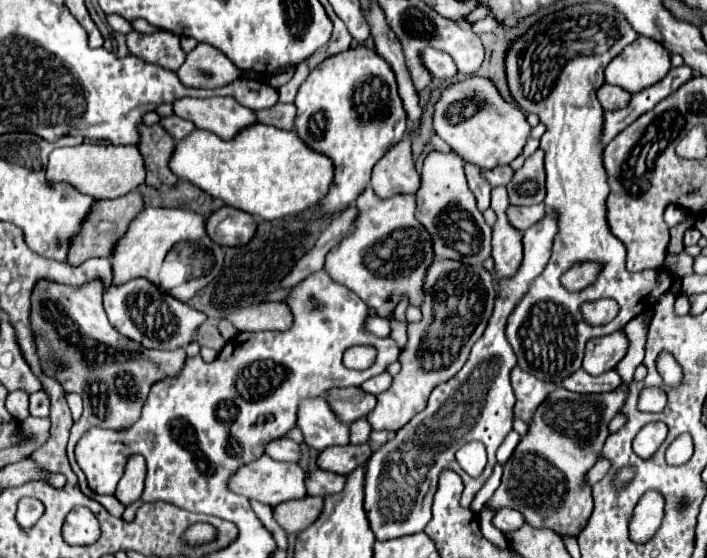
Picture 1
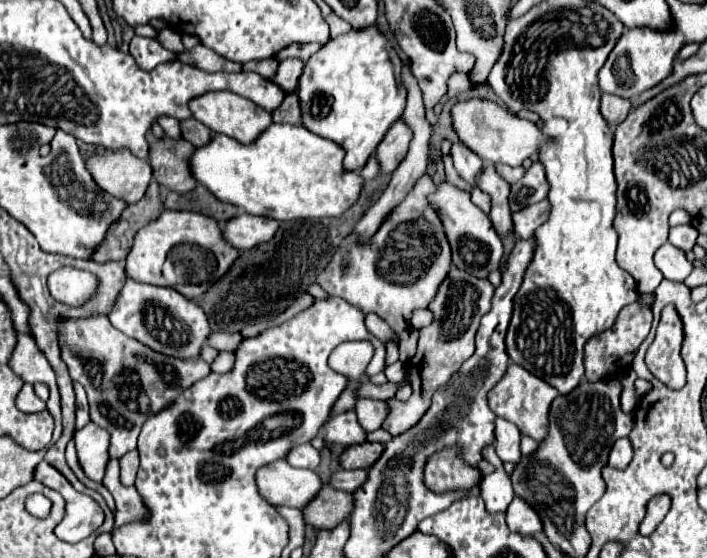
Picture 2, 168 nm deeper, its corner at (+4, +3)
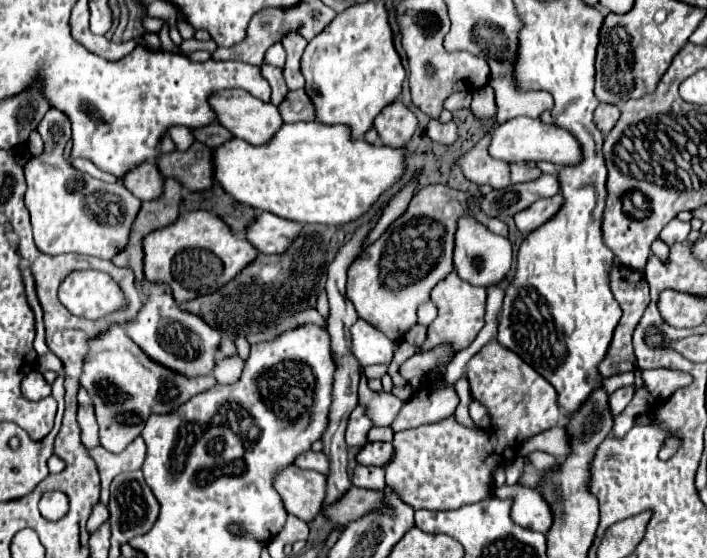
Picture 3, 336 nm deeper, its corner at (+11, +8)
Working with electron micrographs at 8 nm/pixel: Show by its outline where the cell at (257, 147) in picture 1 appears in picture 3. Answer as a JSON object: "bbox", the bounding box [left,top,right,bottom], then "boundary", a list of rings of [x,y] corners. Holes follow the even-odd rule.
{"bbox":[212,122,404,224],"boundary":[[[294,122],[282,124],[282,128],[266,144],[252,146],[246,140],[230,138],[222,146],[212,150],[214,178],[226,194],[240,204],[254,210],[266,210],[280,218],[300,224],[346,224],[362,214],[386,192],[404,172],[404,150],[386,148],[382,144],[368,144],[364,140],[352,140],[346,126],[326,126],[320,122]]]}

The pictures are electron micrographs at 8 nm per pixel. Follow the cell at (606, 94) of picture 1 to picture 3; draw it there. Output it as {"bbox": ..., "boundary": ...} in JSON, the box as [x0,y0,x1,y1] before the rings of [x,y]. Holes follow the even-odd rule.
{"bbox":[594,104,620,136],"boundary":[[[600,104],[594,112],[594,122],[596,122],[598,130],[606,136],[614,128],[618,116],[620,116],[620,110],[614,104]]]}

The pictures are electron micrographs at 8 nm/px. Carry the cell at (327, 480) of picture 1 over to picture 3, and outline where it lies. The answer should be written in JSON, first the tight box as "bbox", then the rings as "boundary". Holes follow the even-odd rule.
{"bbox":[352,466,386,490],"boundary":[[[356,466],[354,474],[352,474],[352,484],[360,486],[360,488],[382,490],[386,486],[384,468],[378,468],[378,466]]]}

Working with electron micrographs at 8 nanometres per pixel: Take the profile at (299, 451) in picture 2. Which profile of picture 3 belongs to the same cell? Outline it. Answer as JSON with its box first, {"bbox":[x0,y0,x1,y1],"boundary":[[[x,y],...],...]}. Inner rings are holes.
{"bbox":[294,450,328,474],"boundary":[[[312,450],[302,452],[296,456],[294,464],[300,468],[310,468],[310,470],[318,470],[322,474],[328,474],[328,458],[322,452],[312,452]]]}

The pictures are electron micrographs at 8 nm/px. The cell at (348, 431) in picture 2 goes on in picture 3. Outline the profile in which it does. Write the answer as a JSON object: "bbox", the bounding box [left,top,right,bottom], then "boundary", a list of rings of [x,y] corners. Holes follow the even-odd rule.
{"bbox":[346,406,372,448],"boundary":[[[356,406],[348,418],[348,426],[346,426],[346,444],[348,446],[358,446],[362,448],[368,440],[366,434],[372,428],[372,422],[364,416],[364,408]]]}

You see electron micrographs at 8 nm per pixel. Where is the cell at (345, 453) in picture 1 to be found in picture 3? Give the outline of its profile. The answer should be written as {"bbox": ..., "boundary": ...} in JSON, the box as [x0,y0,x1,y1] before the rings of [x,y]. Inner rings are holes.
{"bbox":[356,442,392,466],"boundary":[[[368,442],[356,454],[356,462],[366,466],[384,466],[390,458],[392,458],[392,446],[386,442]]]}

